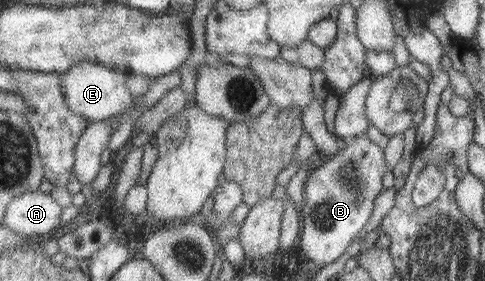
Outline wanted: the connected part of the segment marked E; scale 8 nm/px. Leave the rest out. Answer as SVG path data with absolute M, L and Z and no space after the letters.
M101 62L79 63L61 76L63 76L63 92L68 101L69 110L89 118L91 122L117 118L137 101L135 95L131 95L131 91L127 89L129 73L113 70Z

